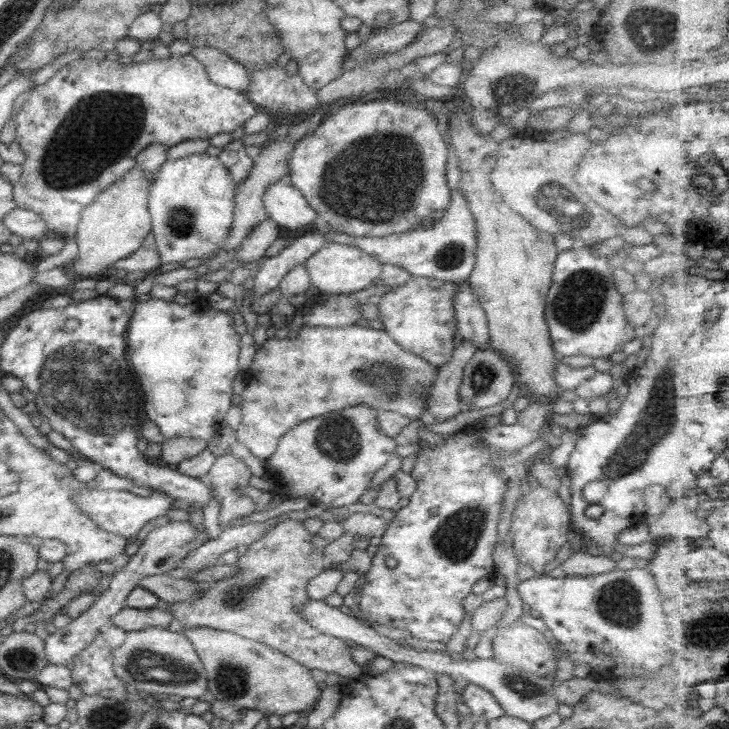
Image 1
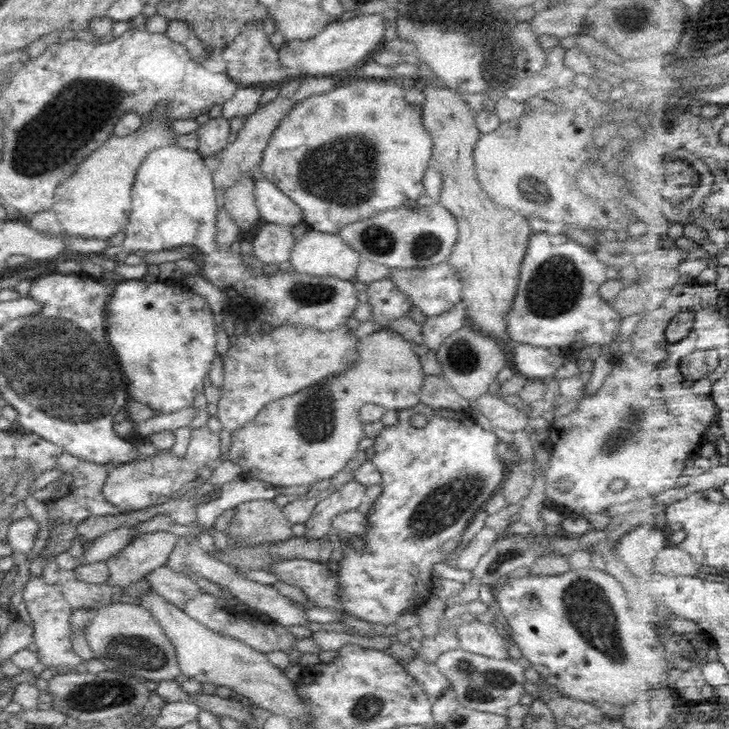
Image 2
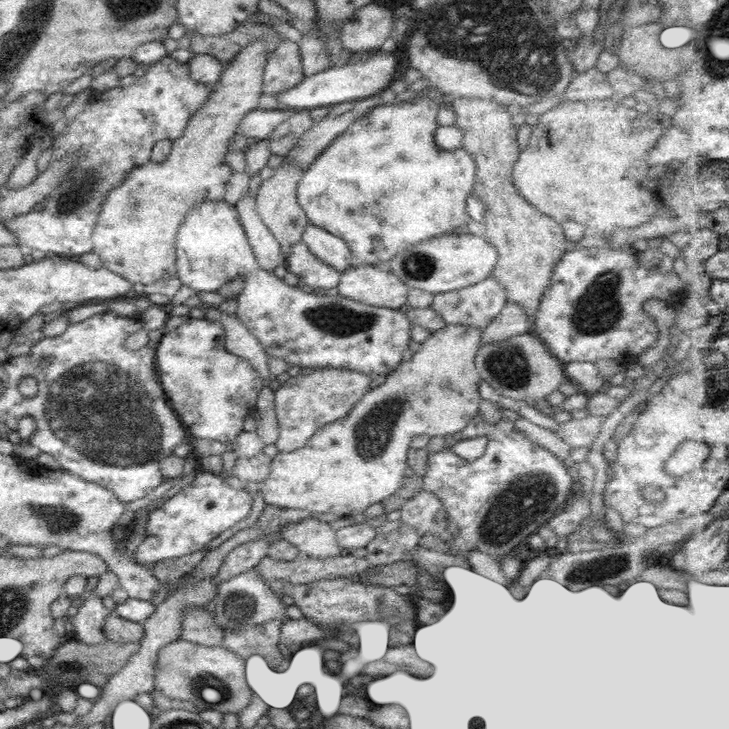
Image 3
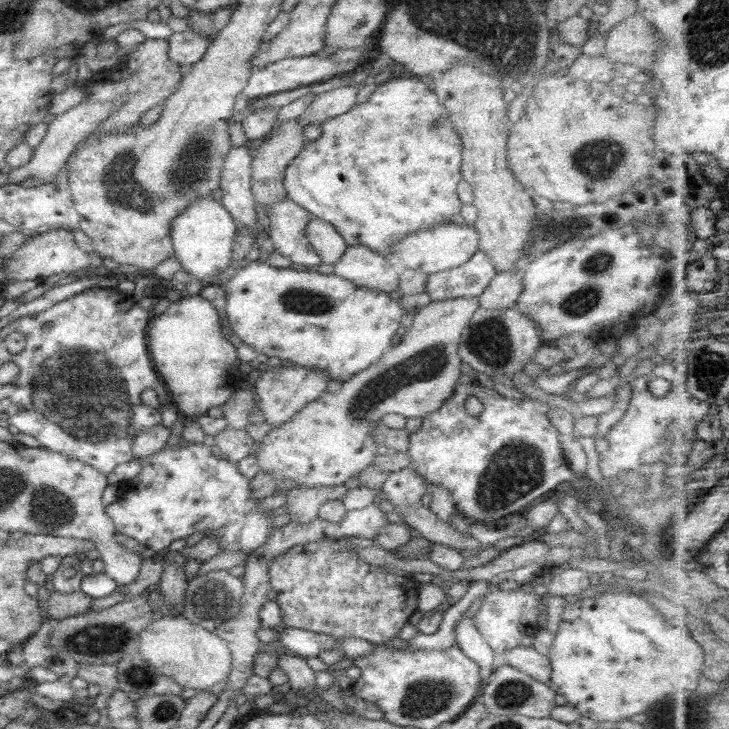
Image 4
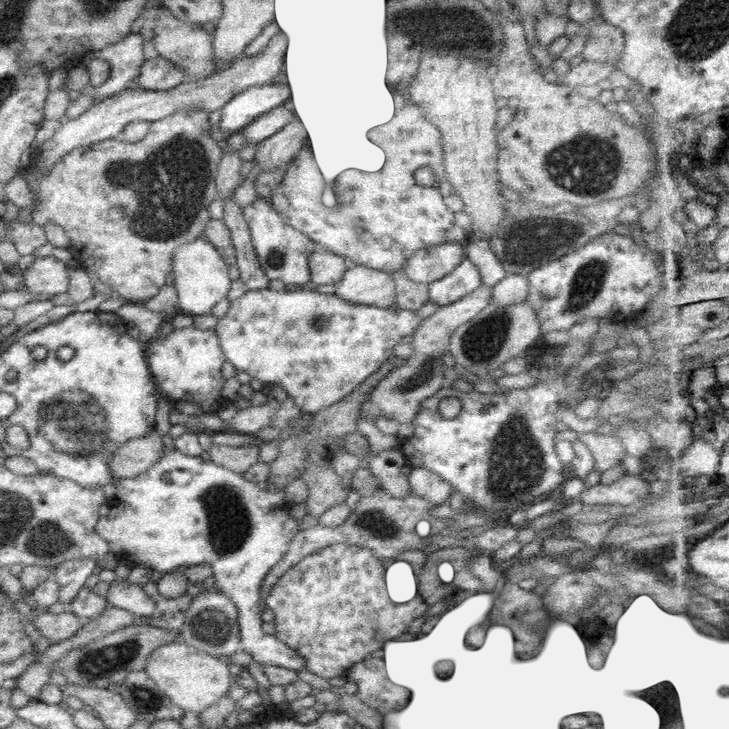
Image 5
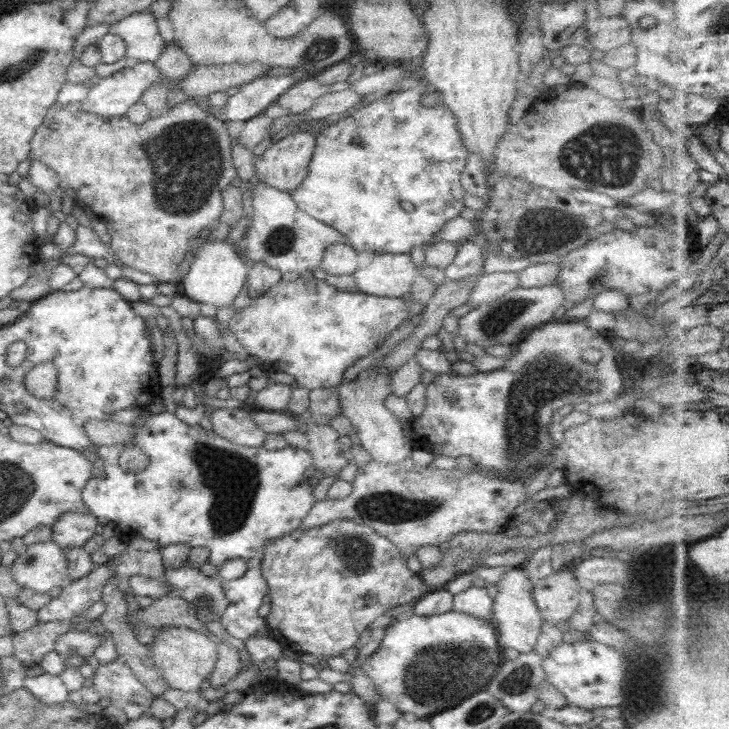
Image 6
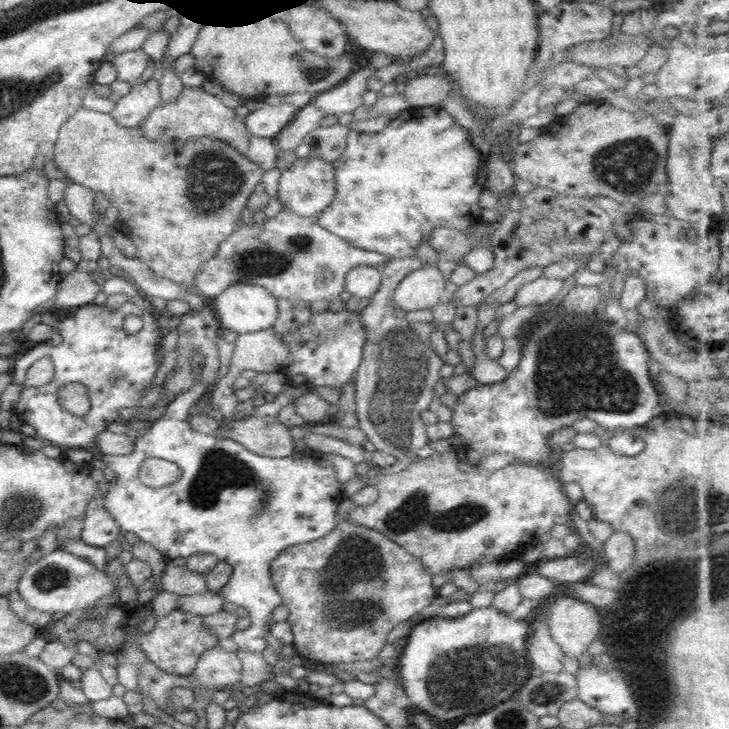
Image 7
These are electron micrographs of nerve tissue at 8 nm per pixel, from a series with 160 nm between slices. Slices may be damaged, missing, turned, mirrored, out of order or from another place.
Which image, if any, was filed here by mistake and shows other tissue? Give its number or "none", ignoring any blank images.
none

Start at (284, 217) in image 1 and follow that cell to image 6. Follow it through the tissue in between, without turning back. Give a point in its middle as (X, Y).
(339, 259)

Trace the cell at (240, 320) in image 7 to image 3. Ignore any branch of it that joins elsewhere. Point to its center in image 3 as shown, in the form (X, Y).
(320, 333)

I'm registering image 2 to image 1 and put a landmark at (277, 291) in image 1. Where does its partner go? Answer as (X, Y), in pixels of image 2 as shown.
(250, 276)

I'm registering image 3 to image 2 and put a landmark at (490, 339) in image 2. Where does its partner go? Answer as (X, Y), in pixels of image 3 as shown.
(535, 362)

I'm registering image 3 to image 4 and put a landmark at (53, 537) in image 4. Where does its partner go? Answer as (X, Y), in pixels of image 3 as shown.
(73, 559)

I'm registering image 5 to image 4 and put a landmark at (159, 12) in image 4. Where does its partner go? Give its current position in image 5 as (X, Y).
(139, 35)

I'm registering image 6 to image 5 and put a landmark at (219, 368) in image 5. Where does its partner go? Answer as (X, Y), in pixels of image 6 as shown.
(227, 348)

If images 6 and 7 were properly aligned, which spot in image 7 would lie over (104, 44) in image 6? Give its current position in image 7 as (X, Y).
(127, 59)

